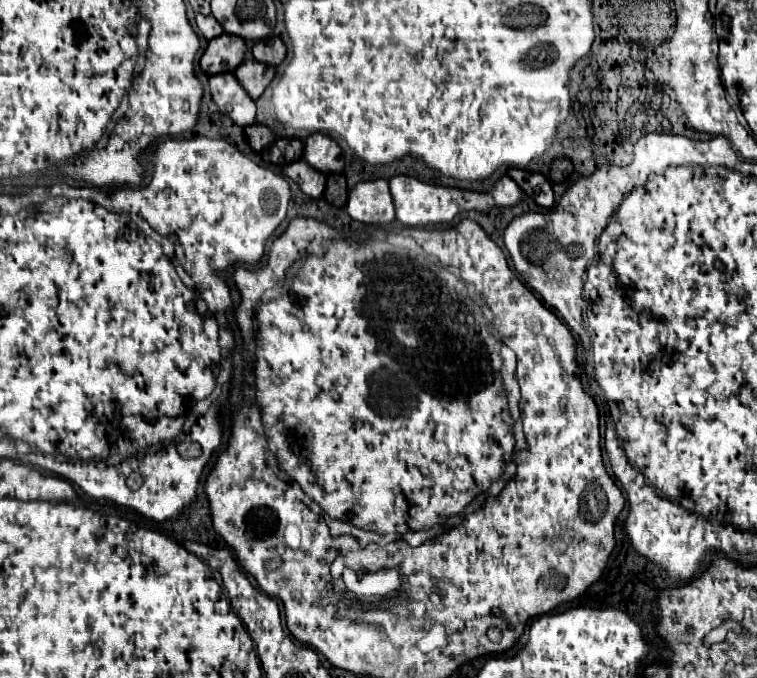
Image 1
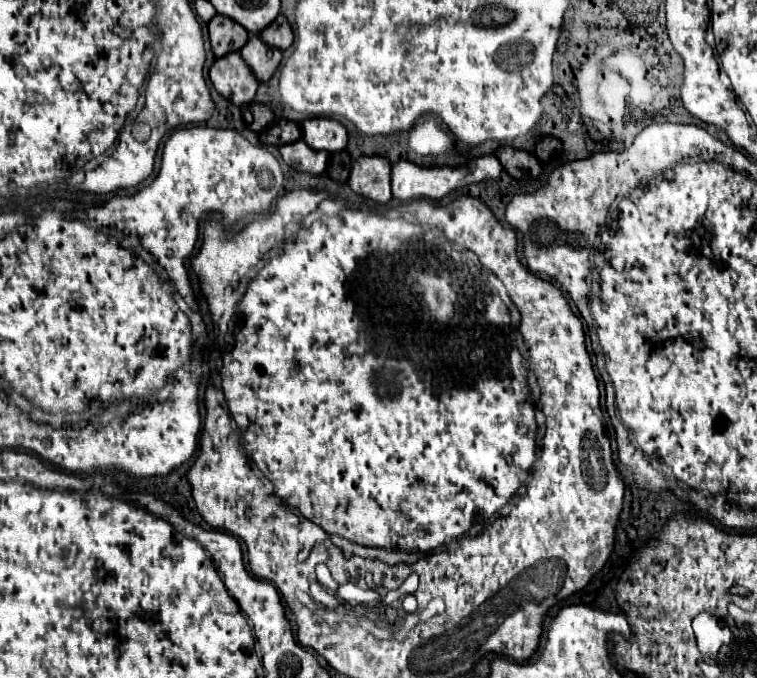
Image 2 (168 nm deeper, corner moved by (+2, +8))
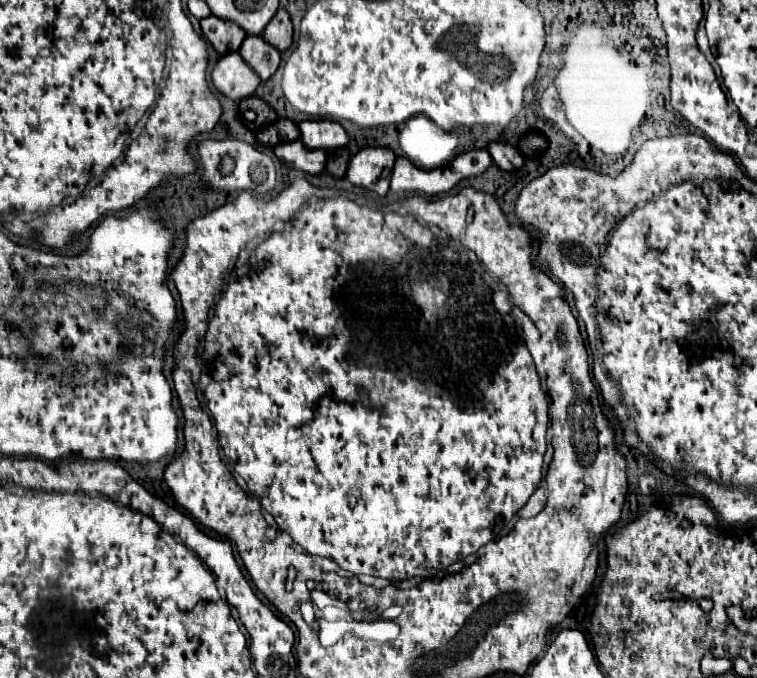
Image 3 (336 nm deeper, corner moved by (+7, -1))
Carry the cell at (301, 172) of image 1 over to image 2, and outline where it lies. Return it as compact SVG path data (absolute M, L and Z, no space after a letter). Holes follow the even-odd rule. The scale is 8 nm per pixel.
M302 139L290 145L282 145L280 155L296 171L306 171L312 175L320 175L326 169L326 161L328 161L326 151L314 151Z

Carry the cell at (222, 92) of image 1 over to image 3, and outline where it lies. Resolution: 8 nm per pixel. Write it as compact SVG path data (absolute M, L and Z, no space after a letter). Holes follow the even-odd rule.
M239 52L225 54L215 70L213 70L213 84L219 92L223 92L227 98L239 102L243 98L253 96L255 88L259 86L261 78L255 74L255 70L241 58Z

